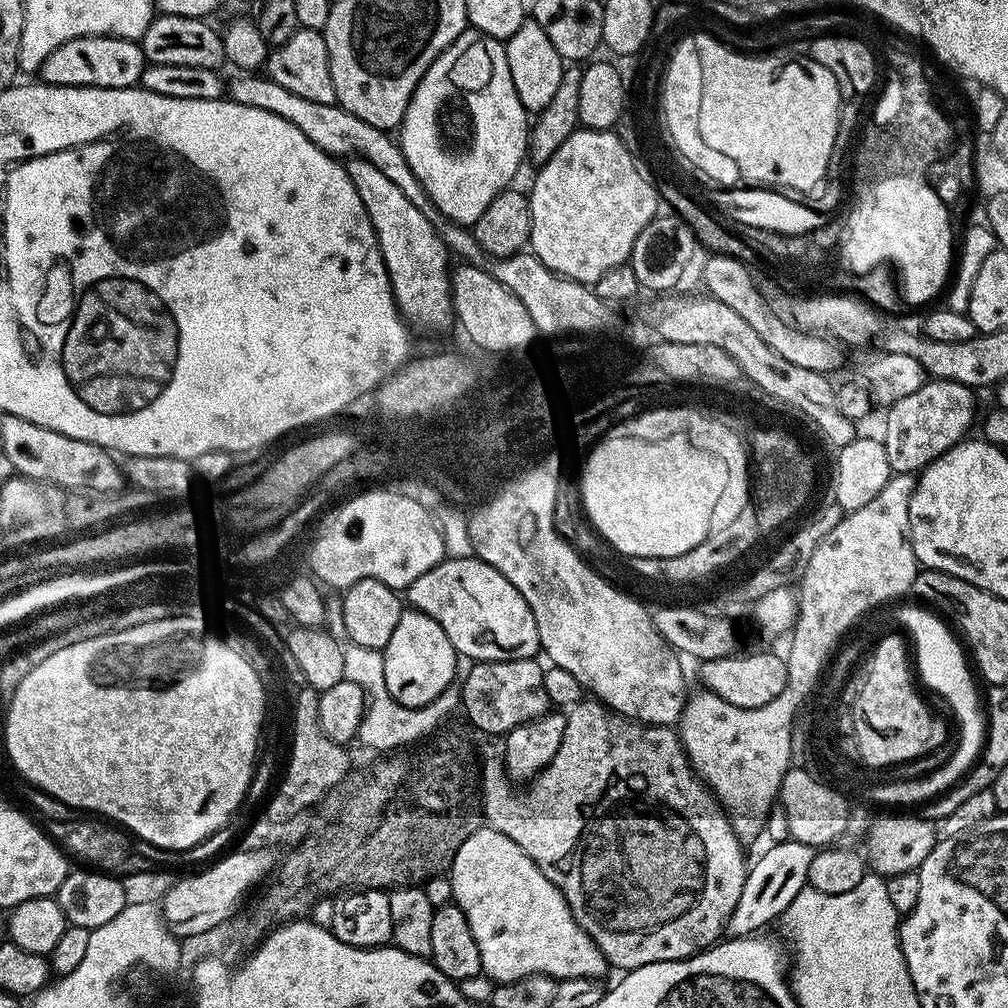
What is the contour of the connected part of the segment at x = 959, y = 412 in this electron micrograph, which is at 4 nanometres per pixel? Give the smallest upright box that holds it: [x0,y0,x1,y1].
[882,379,976,474]

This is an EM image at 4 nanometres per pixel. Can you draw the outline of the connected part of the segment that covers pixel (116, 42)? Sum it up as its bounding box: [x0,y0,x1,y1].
[38,36,145,88]

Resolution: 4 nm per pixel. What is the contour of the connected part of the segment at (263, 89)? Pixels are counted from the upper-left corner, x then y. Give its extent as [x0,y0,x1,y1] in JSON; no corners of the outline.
[226,74,433,213]

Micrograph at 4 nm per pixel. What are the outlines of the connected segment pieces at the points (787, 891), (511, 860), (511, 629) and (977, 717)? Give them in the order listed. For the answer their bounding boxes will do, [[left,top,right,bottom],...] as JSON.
[[726,839,817,938],[450,826,610,984],[406,555,541,661],[894,605,986,744]]

